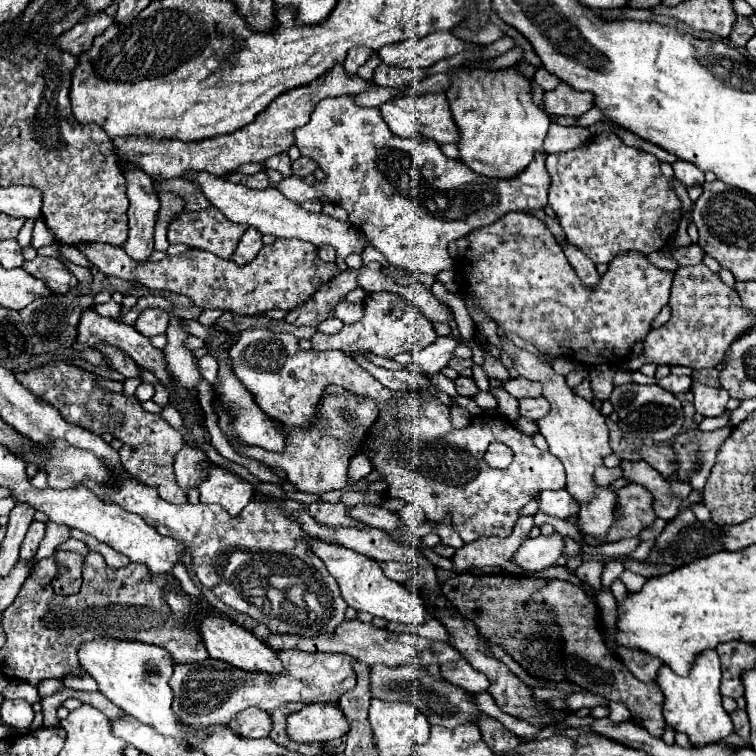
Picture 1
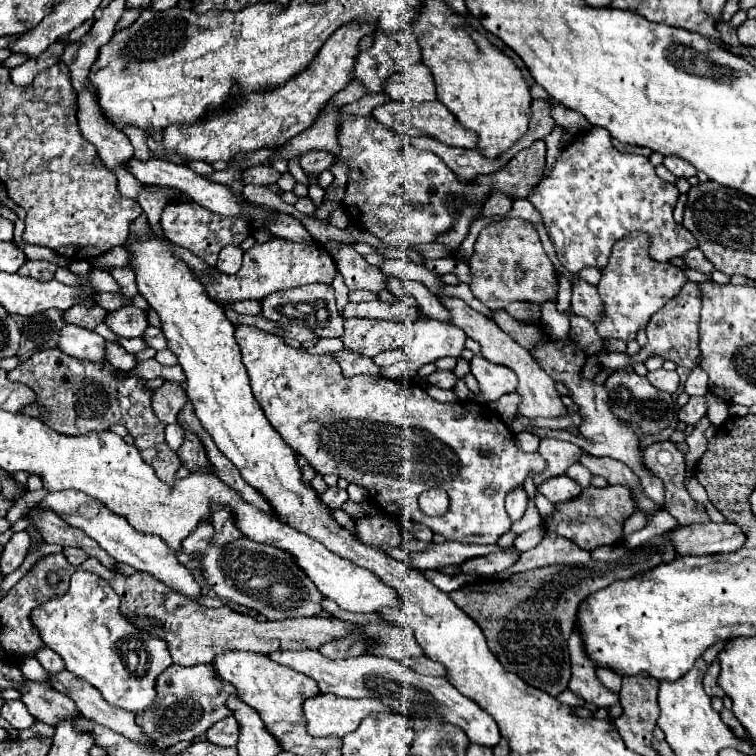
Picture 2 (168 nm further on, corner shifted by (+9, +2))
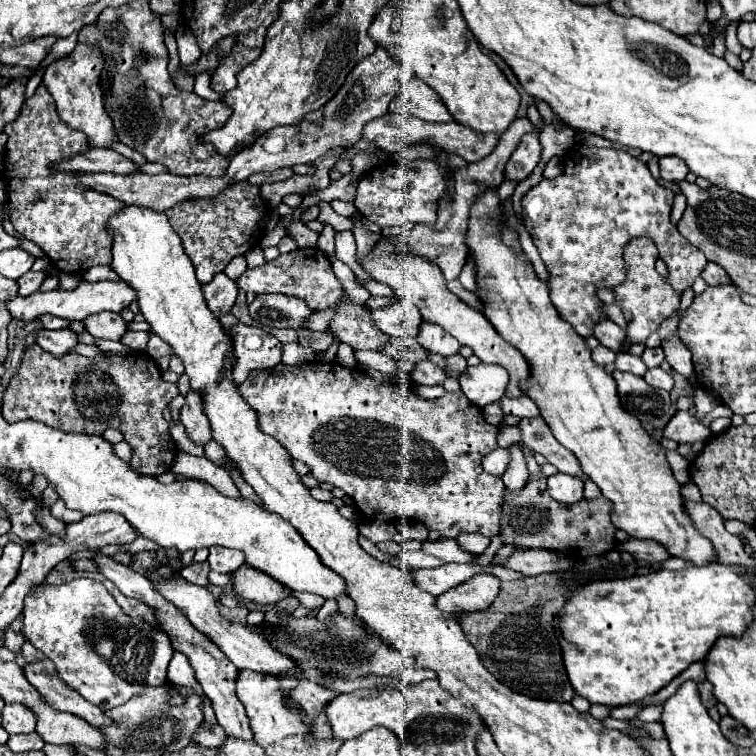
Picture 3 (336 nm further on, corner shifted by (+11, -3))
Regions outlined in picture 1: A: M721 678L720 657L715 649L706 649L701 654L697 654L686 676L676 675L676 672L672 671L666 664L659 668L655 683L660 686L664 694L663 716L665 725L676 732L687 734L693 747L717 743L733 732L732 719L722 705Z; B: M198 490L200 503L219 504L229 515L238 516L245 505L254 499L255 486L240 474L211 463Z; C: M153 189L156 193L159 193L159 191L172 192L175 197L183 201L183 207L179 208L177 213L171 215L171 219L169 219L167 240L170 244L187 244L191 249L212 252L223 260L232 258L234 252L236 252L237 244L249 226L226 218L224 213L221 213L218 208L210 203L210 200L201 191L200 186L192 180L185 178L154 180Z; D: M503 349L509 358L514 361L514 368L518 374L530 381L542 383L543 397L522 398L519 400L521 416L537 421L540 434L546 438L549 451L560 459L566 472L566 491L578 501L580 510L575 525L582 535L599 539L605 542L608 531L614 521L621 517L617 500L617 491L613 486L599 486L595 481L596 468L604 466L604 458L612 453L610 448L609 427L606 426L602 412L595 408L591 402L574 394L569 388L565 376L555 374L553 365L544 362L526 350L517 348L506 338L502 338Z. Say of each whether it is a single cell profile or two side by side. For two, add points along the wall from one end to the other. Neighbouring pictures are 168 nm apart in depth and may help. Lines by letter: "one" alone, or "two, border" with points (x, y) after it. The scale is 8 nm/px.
A: one
B: one
C: two, border (213, 205), (197, 211), (190, 210), (182, 213), (169, 223)
D: two, border (543, 396), (550, 405), (549, 412), (536, 420)

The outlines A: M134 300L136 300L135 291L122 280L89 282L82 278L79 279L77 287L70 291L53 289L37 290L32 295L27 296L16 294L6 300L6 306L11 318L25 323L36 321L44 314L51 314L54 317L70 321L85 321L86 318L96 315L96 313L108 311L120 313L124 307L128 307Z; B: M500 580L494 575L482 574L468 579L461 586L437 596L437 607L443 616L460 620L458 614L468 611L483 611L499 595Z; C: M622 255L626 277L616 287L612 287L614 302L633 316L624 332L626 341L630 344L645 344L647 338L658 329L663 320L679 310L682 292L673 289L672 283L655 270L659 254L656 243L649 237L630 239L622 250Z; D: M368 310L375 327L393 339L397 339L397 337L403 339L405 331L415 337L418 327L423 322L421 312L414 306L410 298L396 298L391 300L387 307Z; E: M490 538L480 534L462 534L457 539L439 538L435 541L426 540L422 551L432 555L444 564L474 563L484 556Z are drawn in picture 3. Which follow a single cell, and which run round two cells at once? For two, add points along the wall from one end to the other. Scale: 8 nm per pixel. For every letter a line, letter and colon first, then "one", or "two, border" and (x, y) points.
A: one
B: one
C: one
D: one
E: two, border (456, 539), (467, 551), (483, 555)

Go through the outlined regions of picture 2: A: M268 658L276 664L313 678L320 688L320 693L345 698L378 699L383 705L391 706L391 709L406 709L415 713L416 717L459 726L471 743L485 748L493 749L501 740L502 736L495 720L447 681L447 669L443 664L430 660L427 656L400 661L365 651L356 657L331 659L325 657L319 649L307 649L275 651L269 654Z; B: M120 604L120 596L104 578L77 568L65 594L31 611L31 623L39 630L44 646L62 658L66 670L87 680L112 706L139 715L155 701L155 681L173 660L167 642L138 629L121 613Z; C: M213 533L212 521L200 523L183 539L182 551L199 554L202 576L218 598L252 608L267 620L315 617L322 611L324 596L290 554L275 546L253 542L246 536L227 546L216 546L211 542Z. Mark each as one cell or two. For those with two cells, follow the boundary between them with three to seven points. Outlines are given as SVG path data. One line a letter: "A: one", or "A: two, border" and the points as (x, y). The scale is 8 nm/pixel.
A: two, border (402, 661), (404, 665), (419, 673), (445, 677)
B: one
C: one

